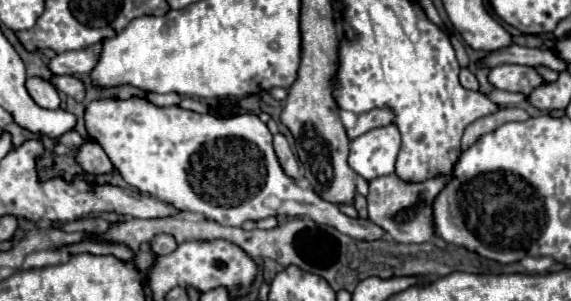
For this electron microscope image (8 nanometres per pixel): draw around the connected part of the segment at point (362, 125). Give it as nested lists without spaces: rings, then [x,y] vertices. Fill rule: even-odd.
[[[372,109],[368,113],[362,113],[358,115],[358,121],[352,129],[348,129],[348,139],[356,139],[360,135],[364,135],[366,131],[370,129],[376,129],[376,127],[384,127],[384,125],[390,125],[394,121],[394,115],[390,109]]]

